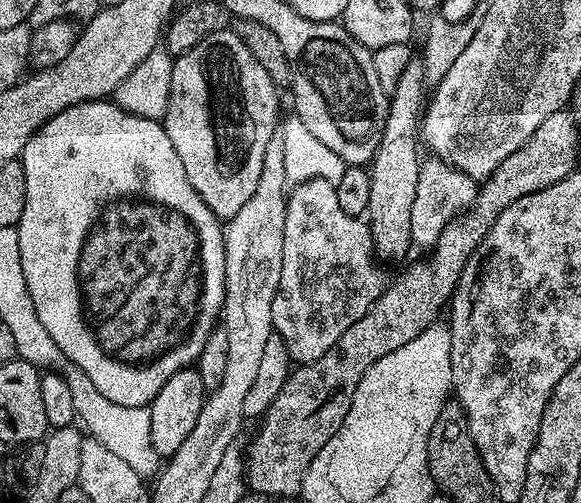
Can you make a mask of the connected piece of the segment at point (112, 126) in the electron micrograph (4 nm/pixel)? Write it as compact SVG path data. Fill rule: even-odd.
M113 101L82 103L79 107L64 109L52 121L48 121L24 145L20 156L24 165L24 181L28 181L28 197L24 205L24 217L18 222L20 237L20 265L24 269L24 281L28 281L28 293L32 293L32 305L36 305L36 317L48 329L48 337L60 345L60 353L80 369L84 369L92 385L116 401L116 405L147 406L160 393L160 388L172 373L197 364L208 337L216 330L223 304L226 301L226 236L223 224L204 205L200 193L192 189L184 165L168 141L165 126L157 119L145 119L130 115Z

